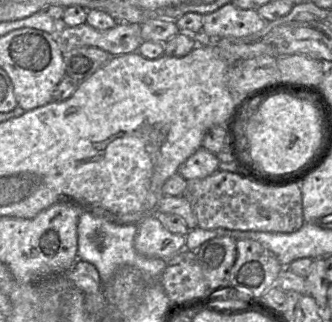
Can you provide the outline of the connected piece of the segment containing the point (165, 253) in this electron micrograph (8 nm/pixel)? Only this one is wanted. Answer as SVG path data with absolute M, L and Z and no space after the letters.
M156 215L143 219L137 227L134 248L143 256L169 259L185 248L185 236L168 231Z

